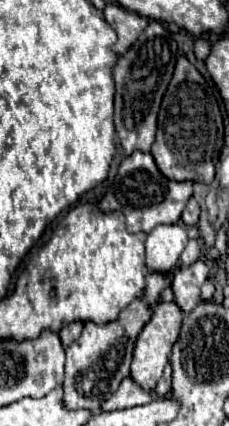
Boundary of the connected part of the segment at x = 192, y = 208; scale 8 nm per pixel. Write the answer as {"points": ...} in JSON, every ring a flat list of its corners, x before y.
{"points":[[191,198,191,200,187,202,181,218,183,218,183,222,185,222,187,226,195,226,195,224,197,224,197,220,199,220,199,204,197,204,195,198]]}

